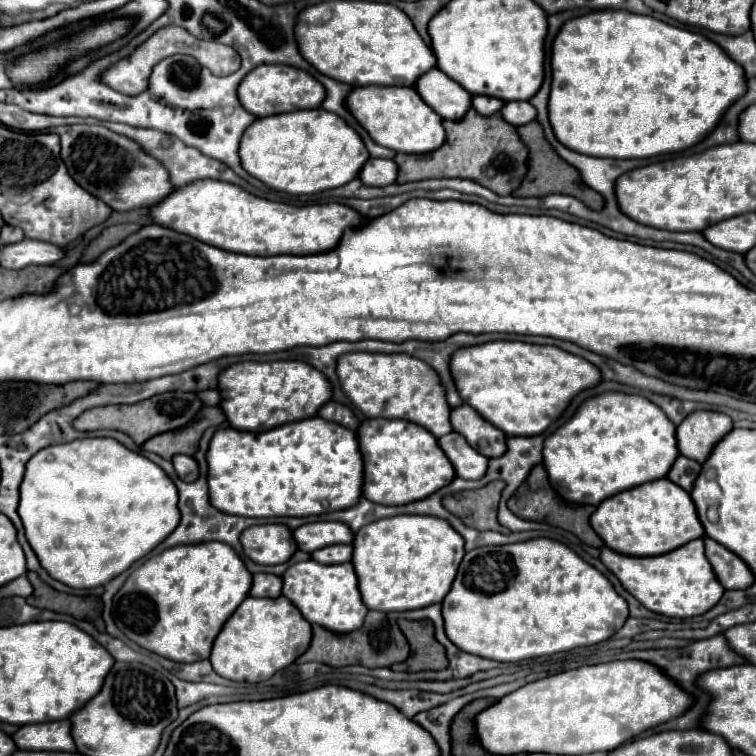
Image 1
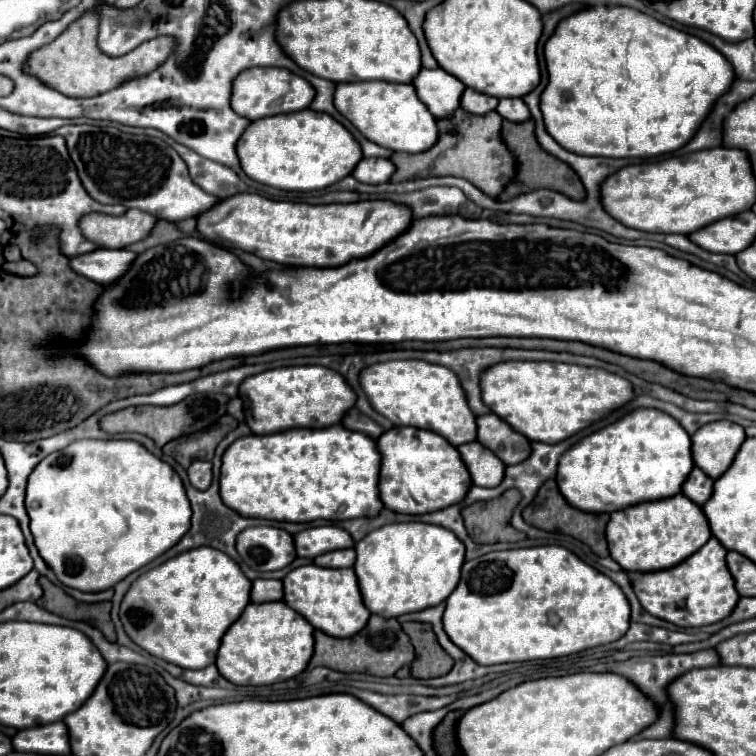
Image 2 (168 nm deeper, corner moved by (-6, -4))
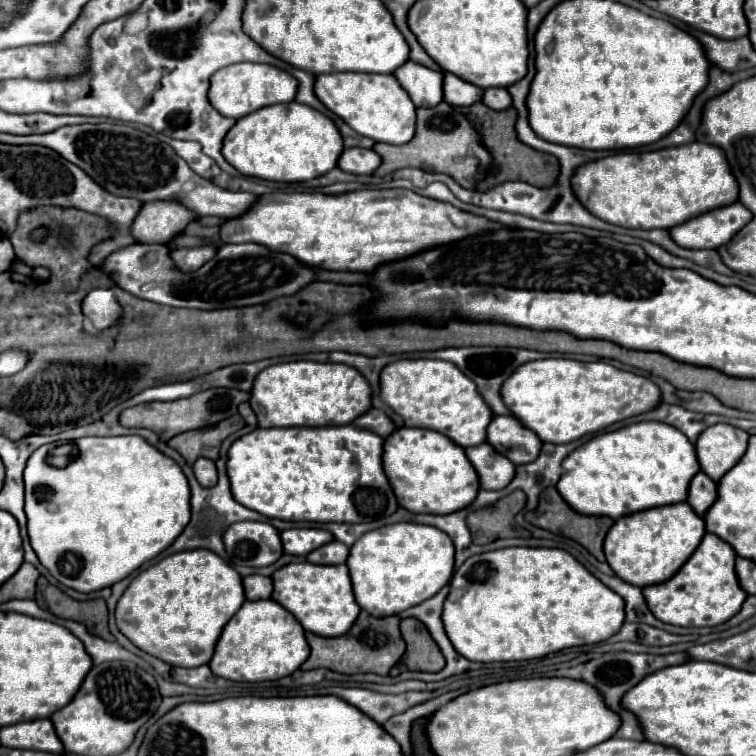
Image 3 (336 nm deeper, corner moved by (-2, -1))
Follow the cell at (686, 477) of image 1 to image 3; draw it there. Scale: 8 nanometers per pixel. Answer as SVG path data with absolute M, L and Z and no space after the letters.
M698 472L692 478L686 502L694 508L694 512L698 512L698 516L704 516L704 512L716 500L716 488L718 488L718 484L714 480L710 480L704 472Z

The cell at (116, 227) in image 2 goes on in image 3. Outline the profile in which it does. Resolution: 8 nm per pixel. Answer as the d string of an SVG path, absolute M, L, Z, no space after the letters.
M146 202L130 224L130 234L136 242L142 244L168 244L174 234L178 234L178 230L182 230L192 220L196 220L196 214L178 202Z

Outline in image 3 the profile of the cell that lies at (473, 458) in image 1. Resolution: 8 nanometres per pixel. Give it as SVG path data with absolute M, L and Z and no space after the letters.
M486 442L476 448L466 448L466 456L472 462L474 470L478 472L480 488L484 488L484 490L500 490L514 476L516 466L506 456L498 454Z

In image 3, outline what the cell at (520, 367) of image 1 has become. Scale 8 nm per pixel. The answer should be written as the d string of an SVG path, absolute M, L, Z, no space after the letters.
M548 358L548 360L536 360L530 364L522 364L522 368L516 368L506 378L506 384L502 384L502 400L506 400L506 408L510 408L510 412L526 428L536 432L542 442L566 444L566 442L582 438L584 434L600 432L612 426L614 422L652 410L660 402L660 390L648 378L618 370L604 362L578 362L578 360L568 360L568 358Z

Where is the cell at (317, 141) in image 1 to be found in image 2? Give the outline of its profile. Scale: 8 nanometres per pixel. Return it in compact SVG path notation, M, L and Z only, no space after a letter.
M302 109L252 121L236 143L242 171L264 185L284 191L324 189L350 175L354 163L362 159L356 139L328 113Z

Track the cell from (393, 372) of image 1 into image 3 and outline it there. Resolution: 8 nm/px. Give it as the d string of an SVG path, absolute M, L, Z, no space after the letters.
M404 358L386 364L380 372L380 398L404 418L404 426L442 432L462 448L486 442L486 426L492 420L492 412L478 394L476 384L452 362Z

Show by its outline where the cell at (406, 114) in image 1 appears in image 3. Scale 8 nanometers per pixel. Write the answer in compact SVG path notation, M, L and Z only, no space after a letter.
M322 74L316 76L314 92L322 100L322 104L338 114L350 128L376 142L406 144L416 132L416 106L392 74Z

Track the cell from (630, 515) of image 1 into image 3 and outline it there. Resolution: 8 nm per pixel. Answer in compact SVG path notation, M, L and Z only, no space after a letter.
M686 502L656 506L618 518L604 540L604 554L610 568L634 586L658 584L674 576L692 556L706 534L704 520Z

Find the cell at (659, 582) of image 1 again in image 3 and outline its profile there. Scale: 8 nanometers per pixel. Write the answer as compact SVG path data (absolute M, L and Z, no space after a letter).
M706 534L696 552L688 558L688 562L676 572L674 578L644 586L642 594L648 602L650 612L674 626L718 626L730 620L746 600L746 592L740 588L736 572L734 572L736 552L716 534Z

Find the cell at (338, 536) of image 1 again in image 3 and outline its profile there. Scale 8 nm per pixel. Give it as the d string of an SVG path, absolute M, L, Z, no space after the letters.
M290 528L282 532L284 552L294 556L306 556L330 540L334 540L334 536L322 528Z

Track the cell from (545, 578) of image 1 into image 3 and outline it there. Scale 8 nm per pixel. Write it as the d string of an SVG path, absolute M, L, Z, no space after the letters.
M502 548L470 556L454 572L442 622L464 658L508 662L608 640L620 630L624 616L624 600L566 550Z

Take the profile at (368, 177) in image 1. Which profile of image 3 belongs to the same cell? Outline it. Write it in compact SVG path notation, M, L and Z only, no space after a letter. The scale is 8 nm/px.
M348 148L342 152L338 160L338 168L342 168L344 172L362 174L362 176L372 174L380 164L382 164L380 156L374 150L366 148Z

